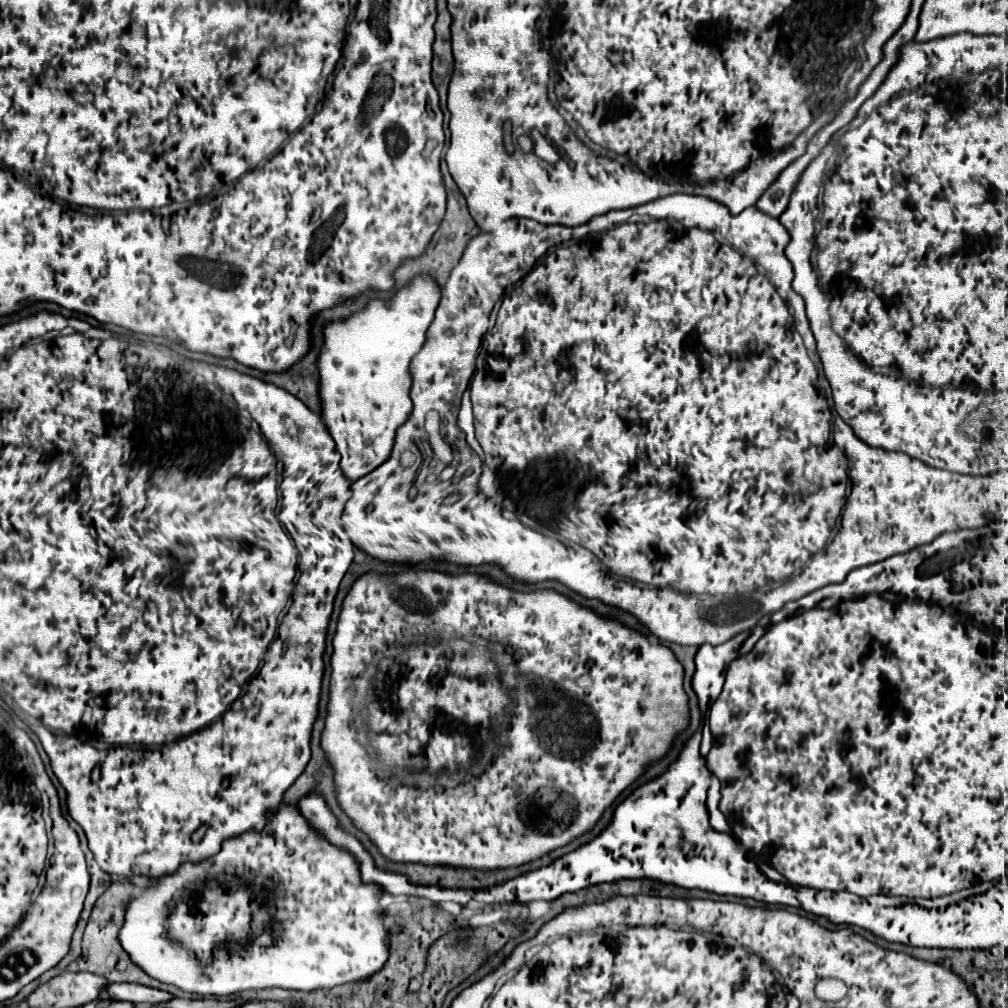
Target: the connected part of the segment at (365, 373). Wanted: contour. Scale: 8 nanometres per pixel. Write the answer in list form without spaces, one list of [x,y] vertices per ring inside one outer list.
[[[432,276],[414,278],[406,286],[402,286],[388,300],[368,300],[362,310],[352,312],[346,320],[334,320],[324,324],[324,346],[318,354],[318,396],[322,404],[322,422],[326,424],[328,434],[336,442],[336,450],[342,454],[340,468],[346,478],[358,480],[384,464],[392,452],[396,430],[408,420],[412,414],[410,400],[410,362],[422,350],[426,332],[434,320],[434,312],[442,298],[442,290]]]

